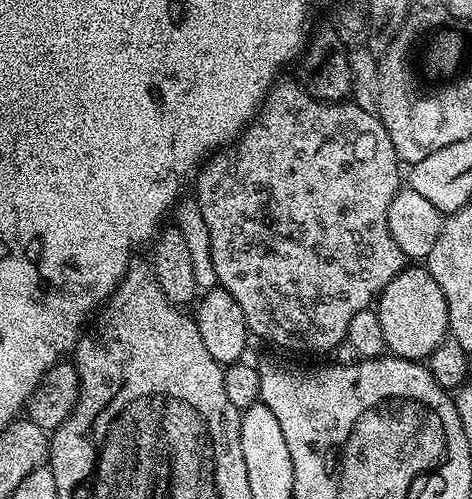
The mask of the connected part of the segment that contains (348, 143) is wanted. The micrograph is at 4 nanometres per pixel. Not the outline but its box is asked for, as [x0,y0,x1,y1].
[196,80,408,353]

